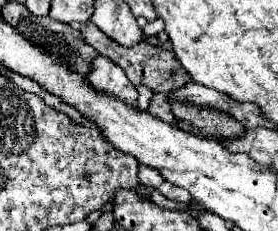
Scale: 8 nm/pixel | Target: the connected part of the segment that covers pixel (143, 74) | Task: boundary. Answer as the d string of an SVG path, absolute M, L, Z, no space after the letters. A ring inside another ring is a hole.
M87 22L87 26L83 28L83 40L87 44L91 44L99 54L103 56L109 56L115 64L119 64L127 78L139 86L147 86L151 88L153 92L171 92L171 90L177 90L177 88L183 88L187 82L189 82L189 74L185 72L185 68L181 68L181 62L175 60L175 52L173 50L163 50L161 46L153 46L149 42L141 42L141 44L135 44L133 48L121 48L121 44L117 44L115 40L111 40L109 36L105 36L95 24Z

